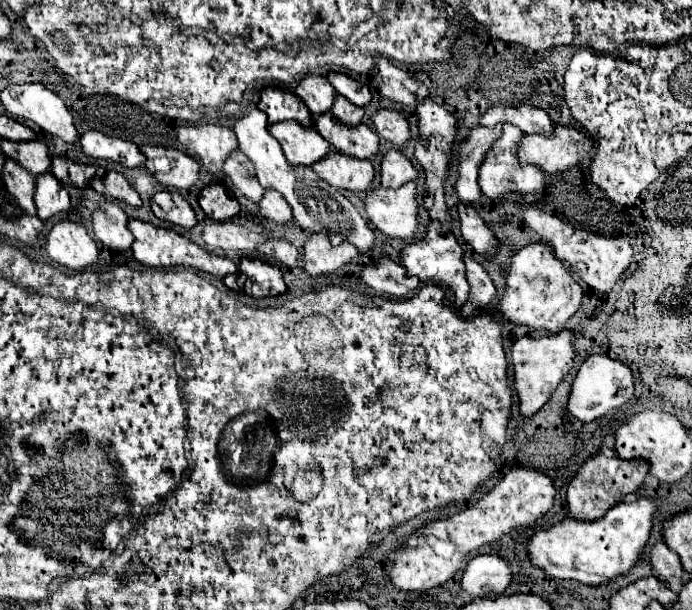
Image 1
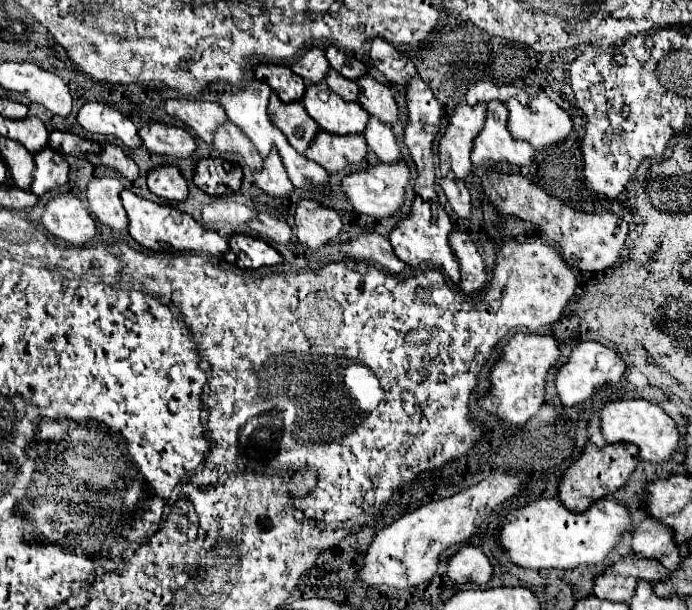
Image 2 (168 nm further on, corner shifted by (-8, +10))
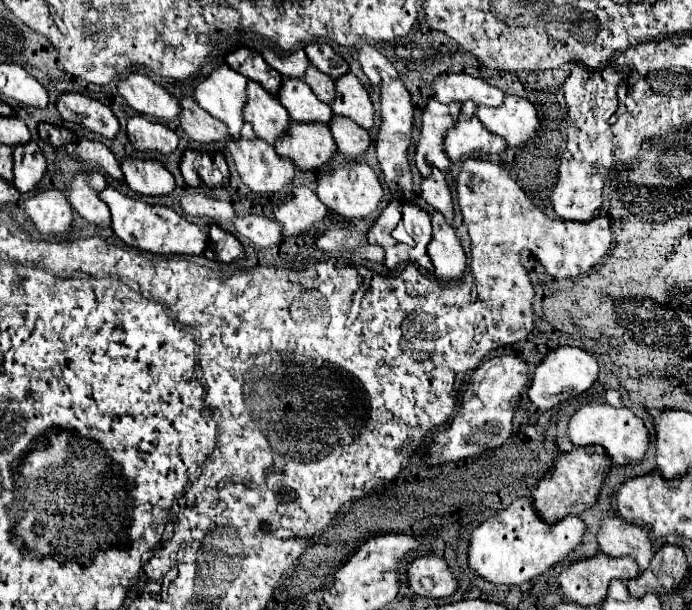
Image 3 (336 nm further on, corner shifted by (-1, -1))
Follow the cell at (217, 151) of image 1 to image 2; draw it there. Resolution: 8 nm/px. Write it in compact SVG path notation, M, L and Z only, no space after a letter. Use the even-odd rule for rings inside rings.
M166 99L164 109L170 117L182 121L206 143L212 143L214 131L226 121L226 113L224 113L224 109L220 109L218 103L208 103L208 101L200 101L200 99L196 99L196 101Z

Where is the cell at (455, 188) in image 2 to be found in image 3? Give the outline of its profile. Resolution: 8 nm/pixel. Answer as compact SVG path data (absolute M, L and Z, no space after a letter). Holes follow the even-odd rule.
M433 168L433 174L429 178L423 178L421 196L429 206L441 212L449 224L453 222L453 196L451 188L445 182L445 174L441 170Z

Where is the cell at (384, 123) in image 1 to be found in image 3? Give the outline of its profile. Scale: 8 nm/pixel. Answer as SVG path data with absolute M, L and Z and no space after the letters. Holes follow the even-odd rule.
M349 72L339 80L335 80L335 86L337 86L337 98L331 104L333 112L355 120L361 128L369 130L373 126L375 112L373 112L373 102L363 84L359 82L359 78Z

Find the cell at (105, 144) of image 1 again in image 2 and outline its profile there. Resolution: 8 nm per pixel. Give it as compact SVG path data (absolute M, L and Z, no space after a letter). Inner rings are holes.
M88 101L78 109L78 123L90 131L90 133L102 133L102 135L114 135L124 141L126 147L136 149L142 141L138 137L136 125L124 117L118 109L112 109L104 103Z

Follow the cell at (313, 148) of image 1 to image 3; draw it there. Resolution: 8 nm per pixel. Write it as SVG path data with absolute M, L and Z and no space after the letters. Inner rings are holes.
M251 80L247 84L247 106L243 114L245 122L253 126L255 136L271 146L275 146L277 140L285 138L291 126L289 114L285 112L277 96L269 94L261 84Z

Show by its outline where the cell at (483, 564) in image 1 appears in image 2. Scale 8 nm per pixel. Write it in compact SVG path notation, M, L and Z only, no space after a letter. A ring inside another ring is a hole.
M462 547L456 551L452 557L448 557L448 567L446 575L454 583L474 583L474 585L484 585L488 583L492 575L492 565L488 557L478 549L478 547Z

